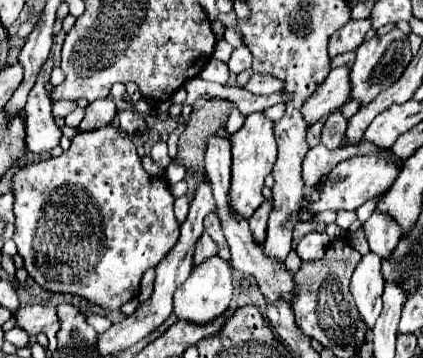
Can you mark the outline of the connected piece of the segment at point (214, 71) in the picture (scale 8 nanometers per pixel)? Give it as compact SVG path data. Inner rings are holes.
M212 57L212 59L206 63L206 67L200 71L200 77L202 77L204 81L214 81L214 83L222 83L222 85L224 85L224 83L228 81L228 65Z

